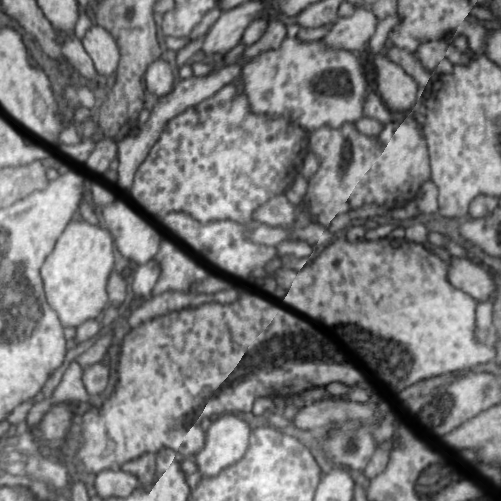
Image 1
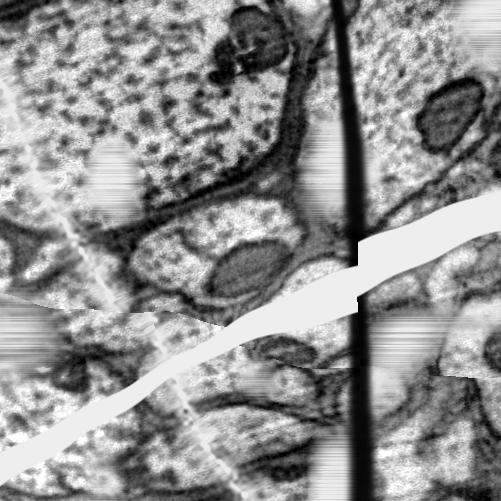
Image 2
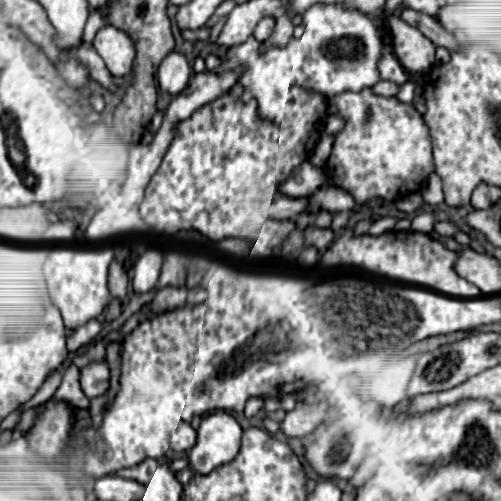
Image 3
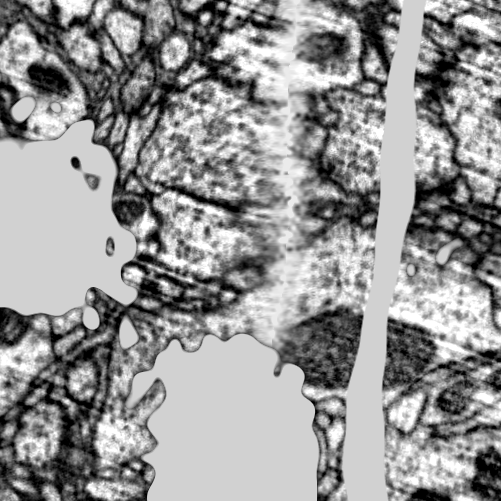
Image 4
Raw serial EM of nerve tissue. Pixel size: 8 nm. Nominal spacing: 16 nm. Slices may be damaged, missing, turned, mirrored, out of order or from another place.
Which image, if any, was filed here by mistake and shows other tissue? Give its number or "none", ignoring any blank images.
2

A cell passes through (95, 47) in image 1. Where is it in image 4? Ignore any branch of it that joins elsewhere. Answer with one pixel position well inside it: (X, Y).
(127, 31)

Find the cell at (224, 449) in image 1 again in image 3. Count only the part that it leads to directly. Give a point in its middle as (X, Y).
(219, 439)

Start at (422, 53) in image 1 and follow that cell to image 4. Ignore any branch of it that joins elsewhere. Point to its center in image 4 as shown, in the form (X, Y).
(484, 29)

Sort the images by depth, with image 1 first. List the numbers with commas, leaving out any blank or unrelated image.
1, 3, 4

